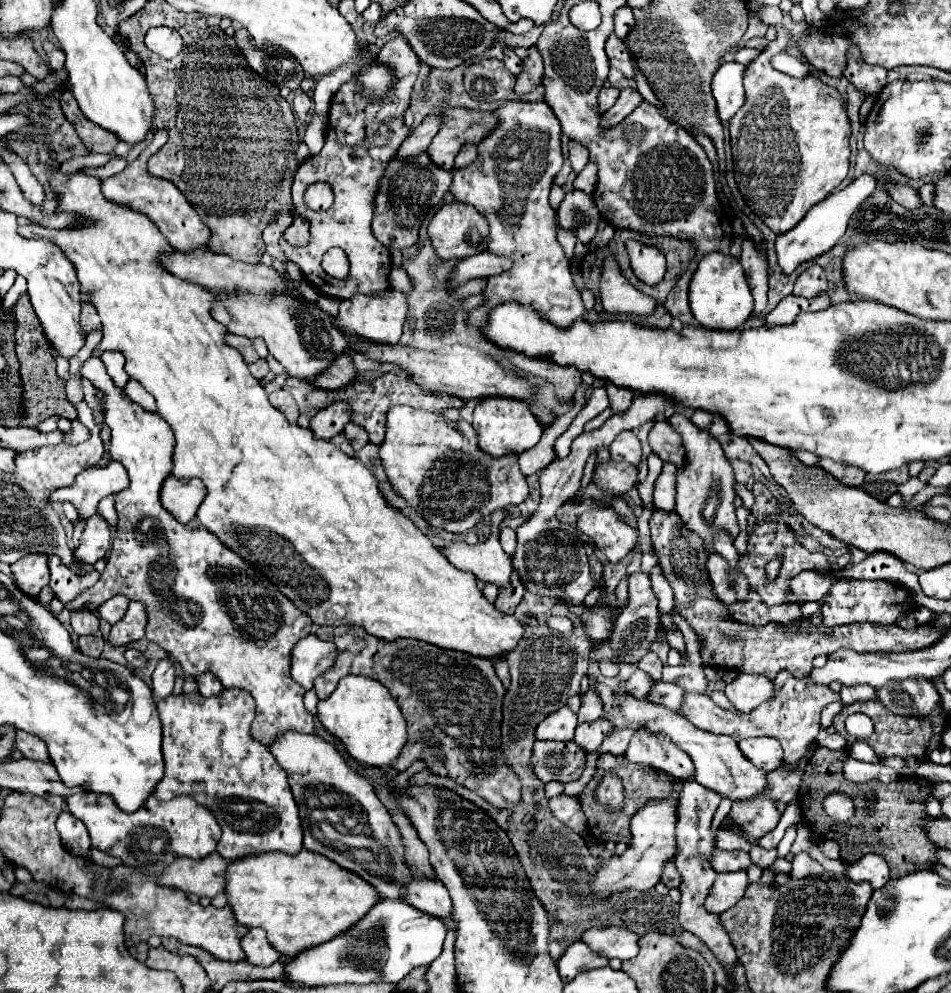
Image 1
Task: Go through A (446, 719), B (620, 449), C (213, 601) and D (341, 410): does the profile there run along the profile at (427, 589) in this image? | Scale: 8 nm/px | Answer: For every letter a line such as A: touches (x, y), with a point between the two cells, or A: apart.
A: touches (407, 638)
B: apart
C: touches (259, 570)
D: touches (317, 437)

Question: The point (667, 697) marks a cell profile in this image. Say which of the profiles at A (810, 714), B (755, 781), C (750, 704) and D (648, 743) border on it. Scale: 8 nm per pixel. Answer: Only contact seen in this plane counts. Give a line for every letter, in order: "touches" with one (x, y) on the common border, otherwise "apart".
A: touches (681, 701)
B: touches (661, 705)
C: apart
D: apart

